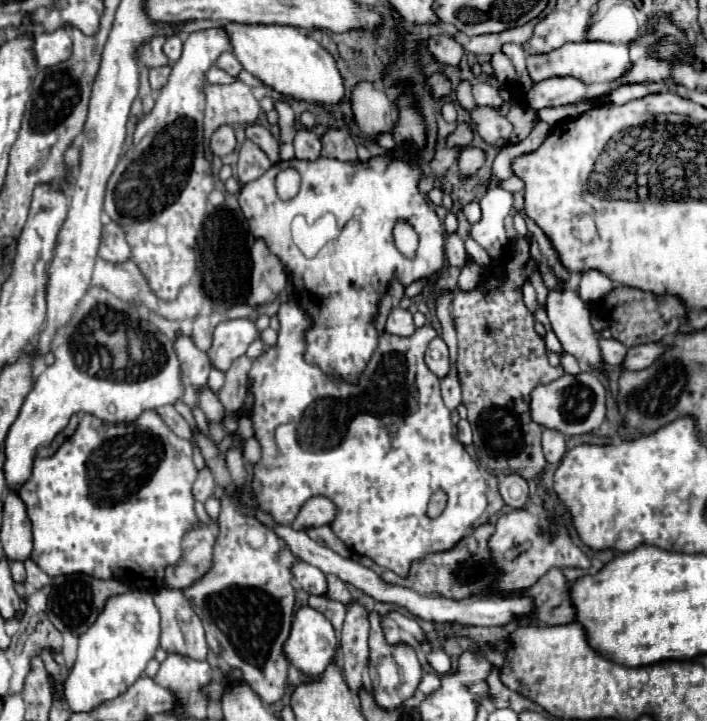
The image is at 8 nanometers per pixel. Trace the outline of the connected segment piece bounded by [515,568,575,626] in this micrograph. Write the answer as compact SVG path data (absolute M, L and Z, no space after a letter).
M551 568L525 592L533 600L535 610L527 616L517 616L515 620L531 618L537 624L547 624L547 626L573 622L575 608L569 600L567 588L569 588L569 582L565 580L563 572L559 568Z

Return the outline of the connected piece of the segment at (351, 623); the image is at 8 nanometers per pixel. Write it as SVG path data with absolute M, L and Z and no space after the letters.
M353 602L347 608L347 616L341 630L341 644L339 644L345 678L353 692L359 692L359 688L363 688L361 674L369 660L367 638L369 638L367 610L361 604Z

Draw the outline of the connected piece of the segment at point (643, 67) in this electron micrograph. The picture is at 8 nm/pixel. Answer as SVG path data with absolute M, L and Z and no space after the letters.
M643 56L639 60L633 62L633 66L621 76L615 80L615 84L633 84L633 82L641 82L641 80L659 80L659 78L667 78L669 76L669 62L665 60L657 60L657 58L651 58L651 56Z

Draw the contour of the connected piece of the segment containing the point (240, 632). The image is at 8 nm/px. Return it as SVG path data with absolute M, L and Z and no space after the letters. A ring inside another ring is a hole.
M231 496L221 498L217 522L219 536L213 546L213 564L201 580L183 588L183 594L205 626L209 648L225 664L239 668L247 684L251 684L265 704L273 704L281 700L287 686L289 660L281 648L293 620L295 592L291 586L291 564L295 556L273 530L241 514ZM253 526L265 532L265 544L261 548L253 548L245 540L245 532Z

